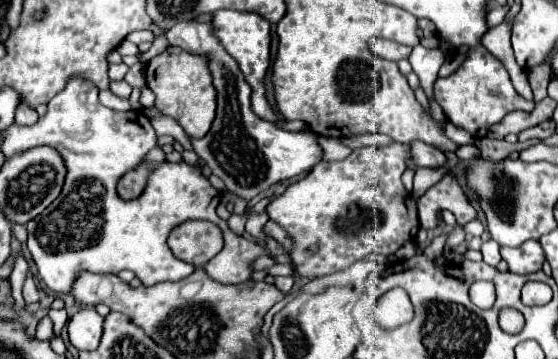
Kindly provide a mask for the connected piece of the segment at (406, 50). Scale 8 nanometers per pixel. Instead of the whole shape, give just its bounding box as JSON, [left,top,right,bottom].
[369,39,411,61]

